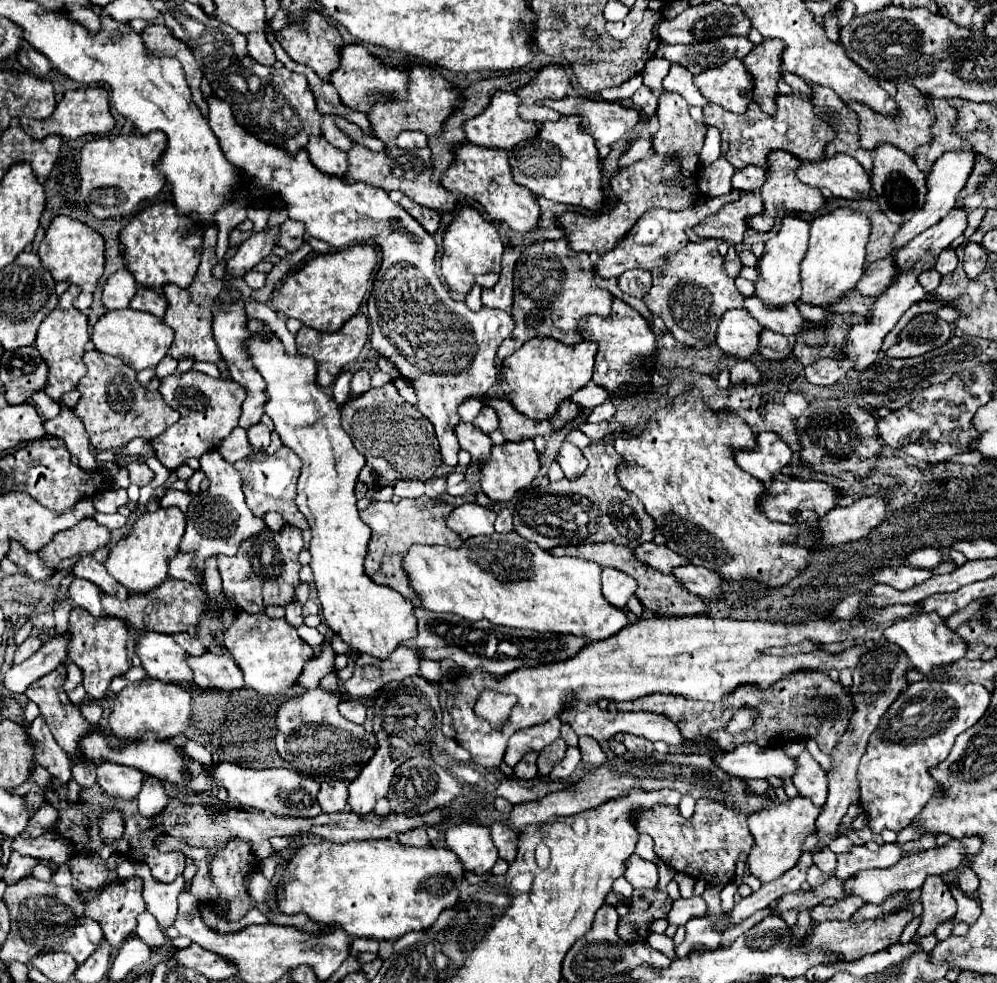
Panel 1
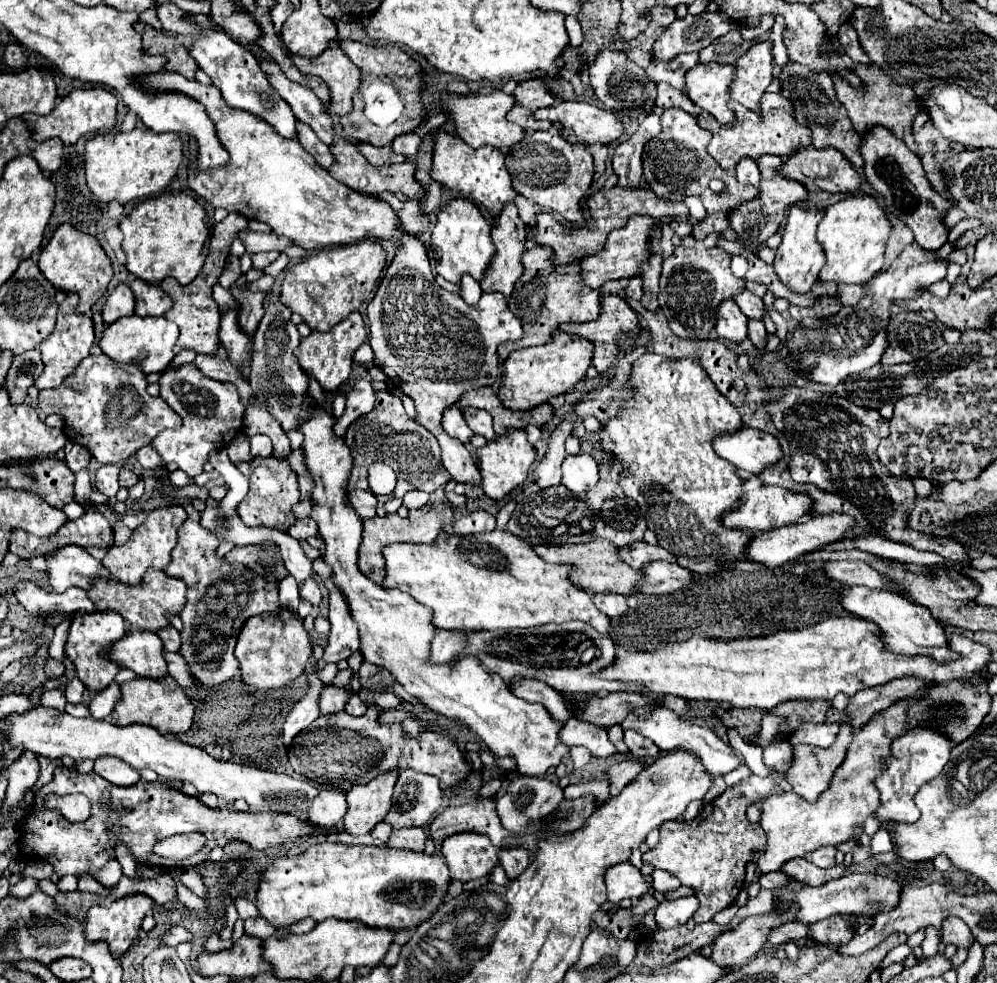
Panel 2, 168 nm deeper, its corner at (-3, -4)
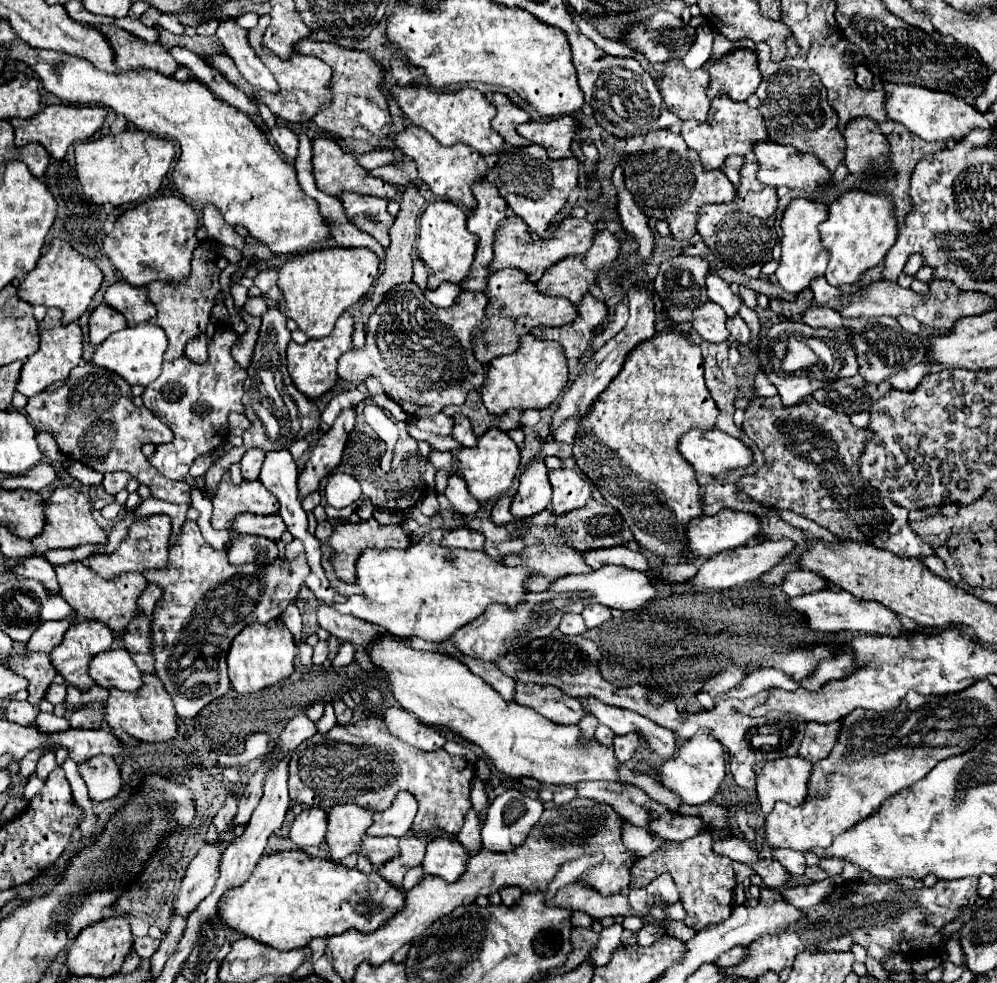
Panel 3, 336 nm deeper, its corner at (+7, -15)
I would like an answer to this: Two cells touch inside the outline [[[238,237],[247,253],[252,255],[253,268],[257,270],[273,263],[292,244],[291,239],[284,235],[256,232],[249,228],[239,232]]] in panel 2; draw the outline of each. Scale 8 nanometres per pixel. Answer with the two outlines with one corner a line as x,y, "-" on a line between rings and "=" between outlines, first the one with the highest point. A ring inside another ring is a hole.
249,228
239,232
238,237
243,242
247,253
251,255
271,251
283,252
286,247
292,244
291,239
284,235
277,235
273,232
256,232
=
279,251
256,253
252,255
253,268
262,270
267,267
267,265
270,265
270,263
273,263
279,255
281,255

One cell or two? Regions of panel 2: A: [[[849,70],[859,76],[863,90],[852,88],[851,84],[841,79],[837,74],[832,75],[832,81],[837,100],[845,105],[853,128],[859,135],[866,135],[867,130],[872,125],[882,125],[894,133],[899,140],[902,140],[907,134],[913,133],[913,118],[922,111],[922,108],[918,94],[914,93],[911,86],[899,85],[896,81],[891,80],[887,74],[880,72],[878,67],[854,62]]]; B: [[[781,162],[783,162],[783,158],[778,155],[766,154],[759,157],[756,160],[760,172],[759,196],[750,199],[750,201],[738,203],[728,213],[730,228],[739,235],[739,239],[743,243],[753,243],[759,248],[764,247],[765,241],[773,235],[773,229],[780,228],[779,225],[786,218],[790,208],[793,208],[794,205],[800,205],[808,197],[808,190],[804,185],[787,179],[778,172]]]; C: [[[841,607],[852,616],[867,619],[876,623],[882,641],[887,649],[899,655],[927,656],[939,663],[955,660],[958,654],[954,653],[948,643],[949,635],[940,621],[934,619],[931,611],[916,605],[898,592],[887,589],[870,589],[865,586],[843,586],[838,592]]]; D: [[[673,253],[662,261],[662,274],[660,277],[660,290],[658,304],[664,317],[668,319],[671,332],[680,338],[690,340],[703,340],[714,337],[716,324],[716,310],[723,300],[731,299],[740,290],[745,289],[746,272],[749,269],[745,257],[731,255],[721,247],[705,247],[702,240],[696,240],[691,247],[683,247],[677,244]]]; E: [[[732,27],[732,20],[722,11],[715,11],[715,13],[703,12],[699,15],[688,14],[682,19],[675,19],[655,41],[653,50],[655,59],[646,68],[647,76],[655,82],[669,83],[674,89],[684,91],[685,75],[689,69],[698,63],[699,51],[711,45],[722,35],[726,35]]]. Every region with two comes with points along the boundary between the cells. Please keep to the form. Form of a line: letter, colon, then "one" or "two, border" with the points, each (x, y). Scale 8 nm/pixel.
A: one
B: one
C: one
D: two, border (732, 255), (728, 266), (737, 277), (743, 279)
E: two, border (698, 52), (679, 53), (667, 61), (655, 59)

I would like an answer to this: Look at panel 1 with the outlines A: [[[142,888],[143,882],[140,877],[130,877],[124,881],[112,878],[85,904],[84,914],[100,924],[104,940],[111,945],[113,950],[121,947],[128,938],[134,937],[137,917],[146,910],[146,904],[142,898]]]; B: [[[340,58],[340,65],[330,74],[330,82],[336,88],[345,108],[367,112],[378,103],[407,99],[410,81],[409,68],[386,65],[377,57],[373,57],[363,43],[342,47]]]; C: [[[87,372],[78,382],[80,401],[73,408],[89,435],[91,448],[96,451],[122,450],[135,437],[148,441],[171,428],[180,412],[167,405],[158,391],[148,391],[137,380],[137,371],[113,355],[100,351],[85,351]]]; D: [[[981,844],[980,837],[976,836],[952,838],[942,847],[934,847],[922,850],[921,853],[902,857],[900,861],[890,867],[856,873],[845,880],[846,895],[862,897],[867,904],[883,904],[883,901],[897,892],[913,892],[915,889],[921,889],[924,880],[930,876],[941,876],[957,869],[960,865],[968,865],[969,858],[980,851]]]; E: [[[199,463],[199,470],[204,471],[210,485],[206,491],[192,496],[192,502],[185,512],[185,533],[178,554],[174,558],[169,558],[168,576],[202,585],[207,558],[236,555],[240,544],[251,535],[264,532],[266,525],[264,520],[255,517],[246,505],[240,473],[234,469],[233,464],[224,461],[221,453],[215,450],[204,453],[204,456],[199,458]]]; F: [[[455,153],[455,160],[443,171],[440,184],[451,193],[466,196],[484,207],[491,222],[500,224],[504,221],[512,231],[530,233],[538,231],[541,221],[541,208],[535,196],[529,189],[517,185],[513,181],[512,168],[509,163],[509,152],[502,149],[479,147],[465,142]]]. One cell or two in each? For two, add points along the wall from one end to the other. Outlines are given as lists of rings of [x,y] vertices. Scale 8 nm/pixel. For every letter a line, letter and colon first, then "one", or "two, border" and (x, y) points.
A: one
B: one
C: one
D: one
E: two, border (178, 552), (189, 553), (192, 556), (195, 569), (201, 575)
F: one

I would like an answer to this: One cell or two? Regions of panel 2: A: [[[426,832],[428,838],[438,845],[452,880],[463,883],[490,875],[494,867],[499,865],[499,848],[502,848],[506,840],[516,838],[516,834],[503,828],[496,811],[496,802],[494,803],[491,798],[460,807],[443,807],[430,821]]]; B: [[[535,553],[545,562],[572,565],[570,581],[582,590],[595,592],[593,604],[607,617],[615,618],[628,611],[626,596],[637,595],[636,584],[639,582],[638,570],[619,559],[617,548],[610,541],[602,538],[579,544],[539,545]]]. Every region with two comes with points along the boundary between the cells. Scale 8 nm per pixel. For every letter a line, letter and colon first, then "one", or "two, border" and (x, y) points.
A: two, border (438, 846), (450, 834), (471, 831), (487, 835), (498, 848)
B: two, border (595, 594), (597, 592), (609, 591), (619, 592), (625, 596)

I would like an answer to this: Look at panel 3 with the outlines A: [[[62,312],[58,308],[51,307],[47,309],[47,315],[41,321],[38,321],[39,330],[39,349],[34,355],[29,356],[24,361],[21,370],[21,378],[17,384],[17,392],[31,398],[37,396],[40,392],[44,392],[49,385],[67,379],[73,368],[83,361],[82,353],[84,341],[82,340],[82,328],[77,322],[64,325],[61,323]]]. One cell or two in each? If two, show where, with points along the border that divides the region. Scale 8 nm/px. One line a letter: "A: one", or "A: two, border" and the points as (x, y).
A: one

